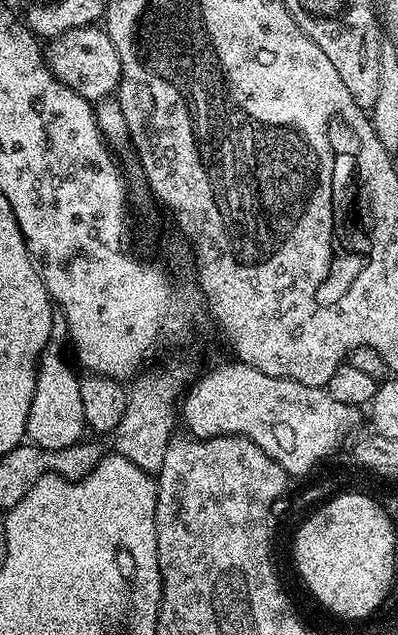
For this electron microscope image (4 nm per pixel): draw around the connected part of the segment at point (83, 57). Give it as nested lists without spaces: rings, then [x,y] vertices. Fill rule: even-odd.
[[[100,26],[72,28],[49,39],[46,44],[46,63],[66,87],[90,102],[109,99],[120,87],[122,62],[118,58],[118,50],[114,50],[114,42],[110,42],[107,31]]]

